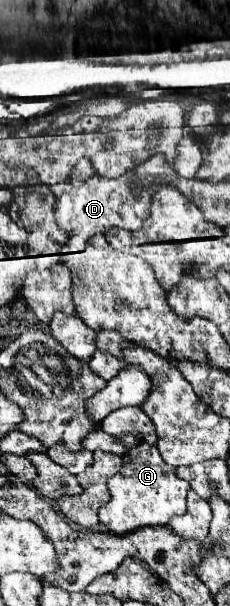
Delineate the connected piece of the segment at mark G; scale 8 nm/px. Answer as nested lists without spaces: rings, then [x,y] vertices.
[[[139,443],[123,455],[121,473],[109,479],[111,501],[99,509],[99,521],[107,527],[107,531],[117,535],[127,535],[141,527],[167,525],[169,517],[183,515],[187,511],[185,497],[189,489],[189,481],[177,477],[175,467],[161,459],[155,445]]]

